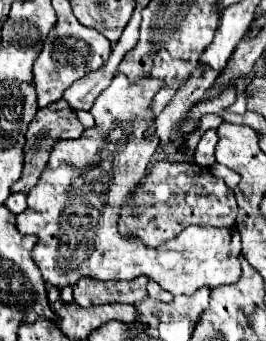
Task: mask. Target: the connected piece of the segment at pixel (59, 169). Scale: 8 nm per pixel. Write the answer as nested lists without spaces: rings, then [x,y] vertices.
[[[120,72],[90,110],[96,118],[94,128],[88,128],[78,140],[58,140],[52,146],[48,166],[38,184],[28,192],[26,212],[16,216],[20,232],[38,236],[32,258],[46,284],[62,288],[76,284],[84,276],[98,280],[134,280],[148,276],[174,296],[190,296],[198,288],[216,288],[240,278],[242,244],[240,234],[232,228],[188,226],[178,238],[162,244],[158,250],[144,248],[140,240],[118,234],[116,216],[120,204],[136,188],[140,176],[146,172],[148,160],[160,144],[158,136],[146,132],[156,120],[150,104],[162,84],[162,80],[150,76],[130,82]]]

